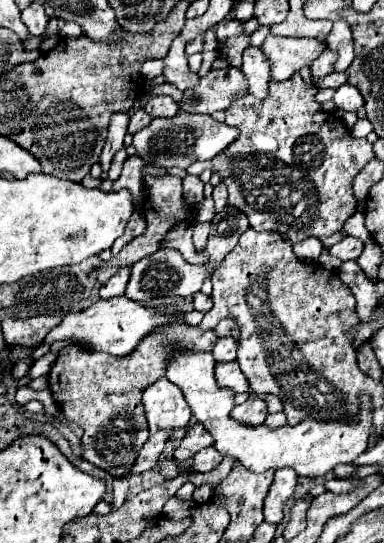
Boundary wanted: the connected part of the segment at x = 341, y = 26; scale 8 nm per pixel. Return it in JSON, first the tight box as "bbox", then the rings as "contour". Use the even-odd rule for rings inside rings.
{"bbox":[326,20,354,72],"contour":[[[344,20],[334,22],[330,34],[326,36],[326,46],[330,50],[338,52],[338,62],[336,62],[336,72],[344,72],[352,60],[354,60],[354,44],[352,44],[352,32]]]}

